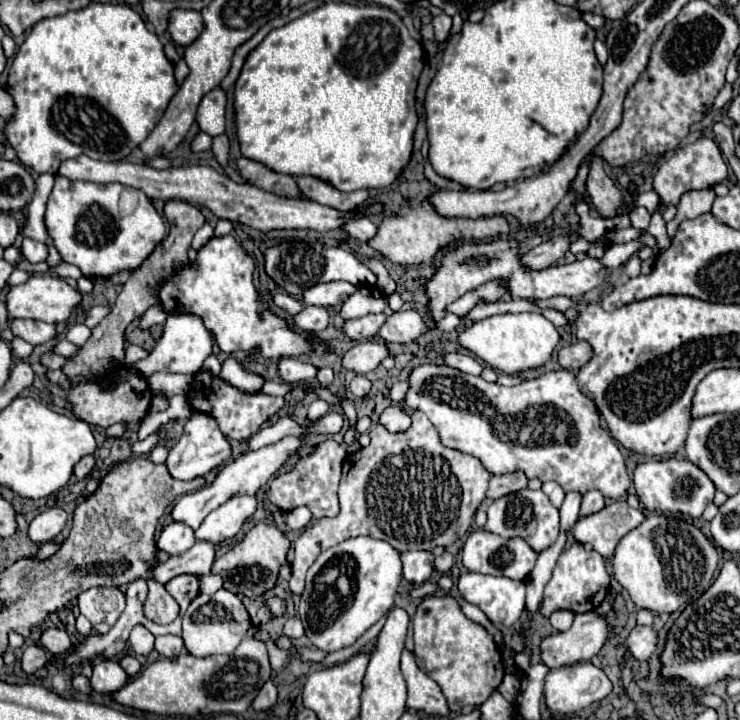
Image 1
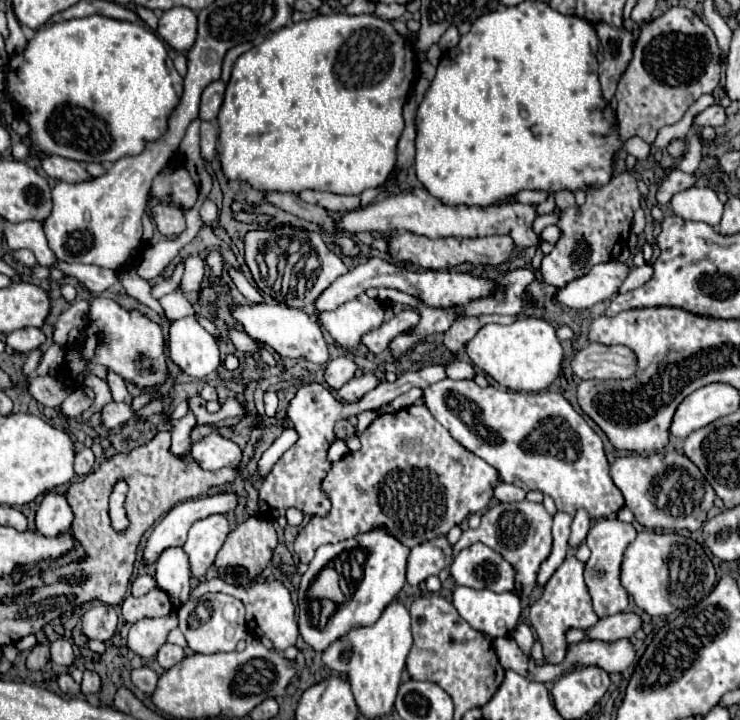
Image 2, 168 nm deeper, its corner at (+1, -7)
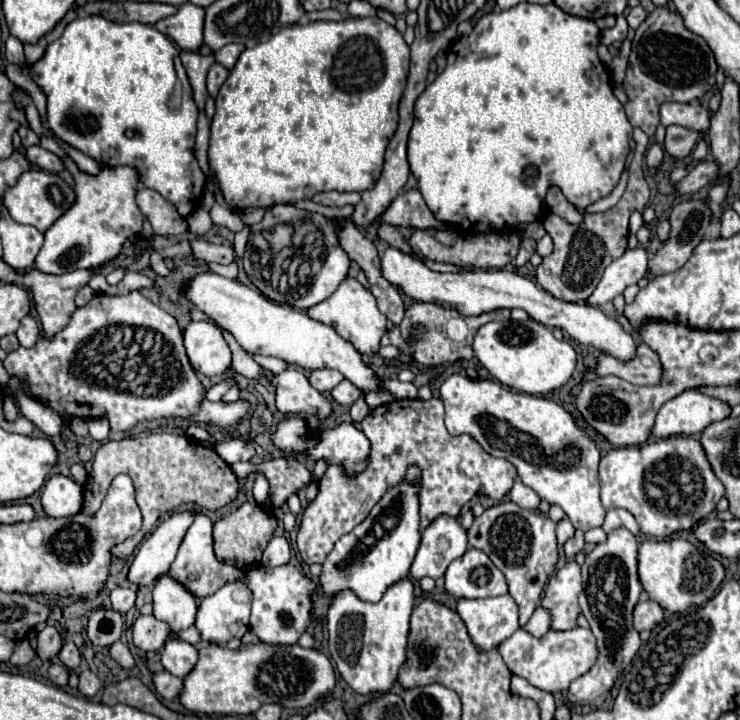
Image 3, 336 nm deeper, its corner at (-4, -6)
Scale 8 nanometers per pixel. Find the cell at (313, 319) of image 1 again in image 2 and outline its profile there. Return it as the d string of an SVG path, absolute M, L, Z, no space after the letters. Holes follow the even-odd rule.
M245 303L245 305L231 305L231 317L243 327L243 331L257 343L269 345L275 349L283 359L305 359L311 363L325 365L329 361L327 341L323 339L321 327L301 309L287 307L283 303Z

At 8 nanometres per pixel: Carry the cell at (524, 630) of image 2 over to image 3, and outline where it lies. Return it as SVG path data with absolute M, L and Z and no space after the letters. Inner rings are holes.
M502 502L498 506L486 508L482 516L473 521L468 533L471 547L478 548L492 558L494 564L506 574L510 596L516 600L520 608L520 626L524 628L538 608L542 598L542 590L556 568L558 560L558 544L556 544L556 524L548 518L548 514L540 510L522 510L514 502ZM504 524L504 534L498 532ZM506 538L506 542L502 540Z

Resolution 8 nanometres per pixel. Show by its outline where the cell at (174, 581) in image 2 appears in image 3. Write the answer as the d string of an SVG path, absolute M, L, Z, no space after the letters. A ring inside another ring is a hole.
M168 572L162 574L154 586L154 616L172 624L172 632L192 626L196 618L194 594Z

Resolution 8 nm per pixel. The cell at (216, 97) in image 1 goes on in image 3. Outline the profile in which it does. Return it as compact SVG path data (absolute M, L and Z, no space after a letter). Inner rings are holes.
M212 64L212 68L208 70L208 92L212 98L218 96L218 90L226 82L226 78L228 78L228 70L220 64Z

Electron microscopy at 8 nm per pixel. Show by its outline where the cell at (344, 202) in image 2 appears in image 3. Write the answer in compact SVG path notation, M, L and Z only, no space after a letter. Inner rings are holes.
M320 192L312 200L324 206L346 206L346 204L356 206L360 202L360 194L358 192Z

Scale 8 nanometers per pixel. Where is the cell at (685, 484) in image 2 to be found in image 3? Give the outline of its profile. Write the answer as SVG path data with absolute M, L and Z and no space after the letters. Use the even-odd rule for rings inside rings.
M674 436L658 442L648 442L642 446L628 446L610 450L600 460L600 486L602 486L602 504L606 510L626 508L634 514L640 530L650 538L668 538L680 530L694 528L710 512L714 512L718 500L724 496L724 486L714 476L700 442L692 436Z

